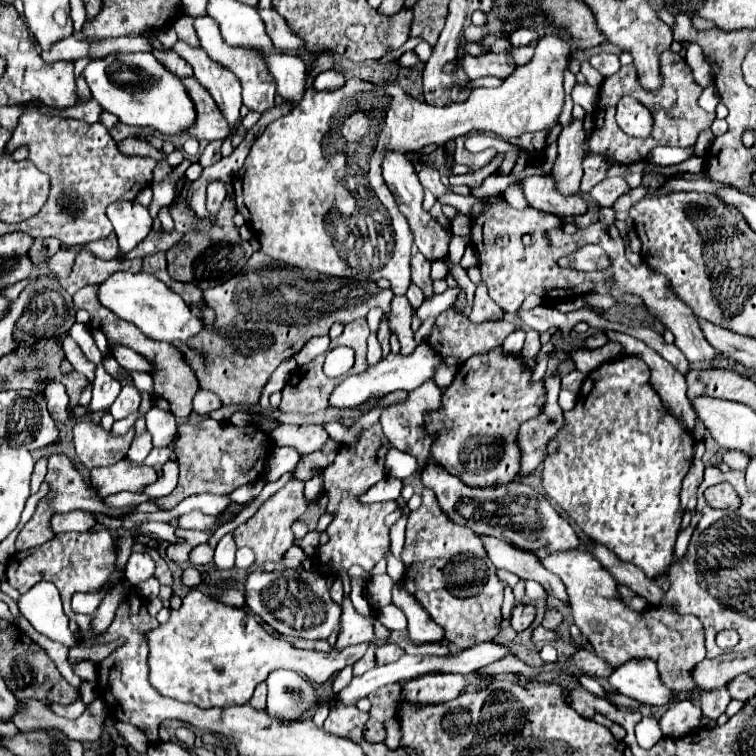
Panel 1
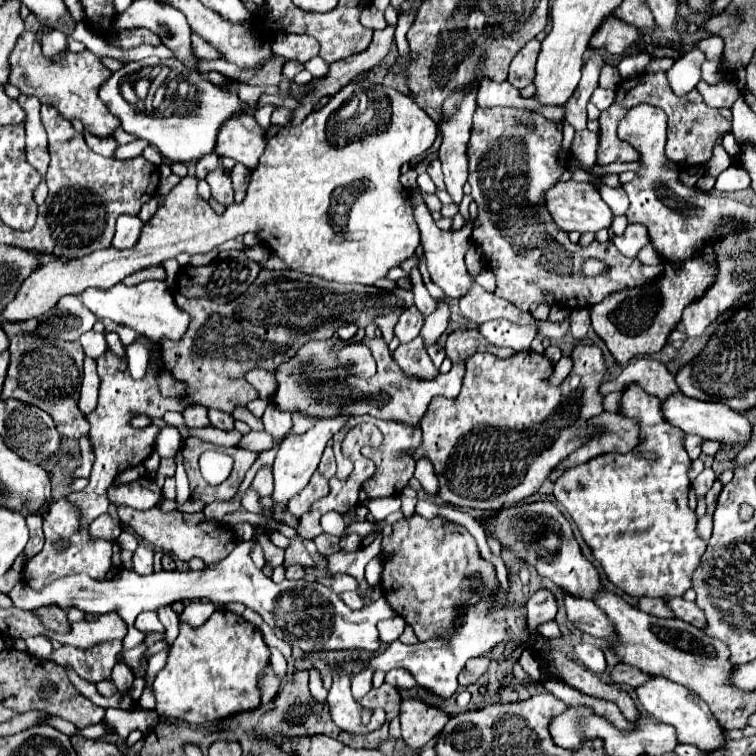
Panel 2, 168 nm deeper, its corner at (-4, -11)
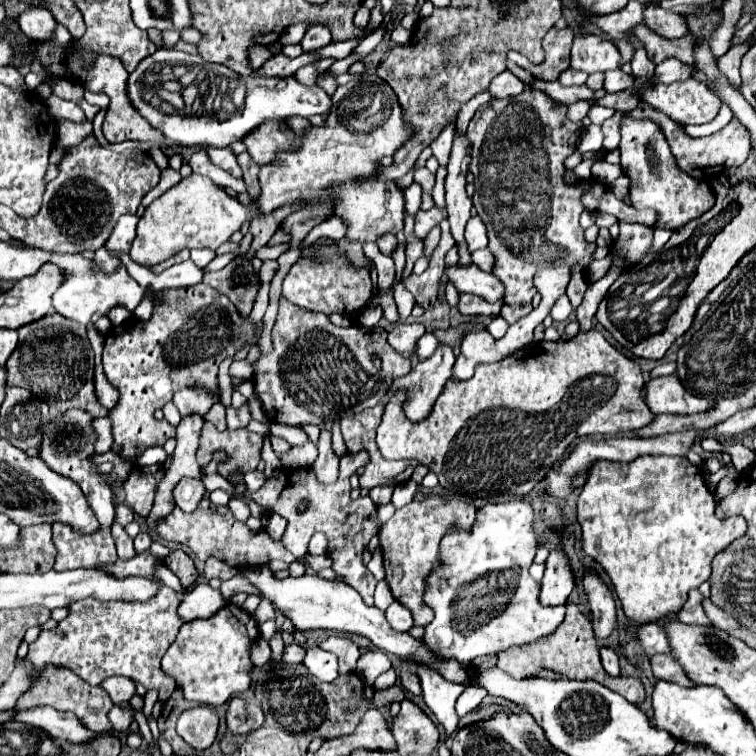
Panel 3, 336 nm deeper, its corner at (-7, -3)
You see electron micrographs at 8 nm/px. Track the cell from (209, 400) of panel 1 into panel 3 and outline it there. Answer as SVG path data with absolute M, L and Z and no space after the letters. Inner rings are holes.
M243 403L239 409L229 407L227 409L227 425L229 429L243 429L247 427L251 421L251 411L249 411L249 403Z

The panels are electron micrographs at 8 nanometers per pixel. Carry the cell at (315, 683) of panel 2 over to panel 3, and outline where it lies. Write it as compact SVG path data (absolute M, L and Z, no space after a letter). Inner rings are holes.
M307 647L307 655L303 659L303 665L321 681L331 683L339 677L337 657L319 649L319 647Z

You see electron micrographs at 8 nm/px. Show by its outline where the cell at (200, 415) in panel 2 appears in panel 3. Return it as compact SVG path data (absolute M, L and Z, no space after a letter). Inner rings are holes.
M215 403L211 407L211 413L205 415L205 421L211 421L219 431L227 429L227 421L225 421L225 407L221 403Z

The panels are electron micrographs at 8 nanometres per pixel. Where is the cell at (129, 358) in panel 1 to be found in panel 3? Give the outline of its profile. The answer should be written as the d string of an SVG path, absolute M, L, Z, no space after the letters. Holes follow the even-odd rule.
M113 307L113 309L107 313L109 321L113 323L113 327L121 325L121 323L123 323L123 321L127 321L131 315L133 315L133 313L129 313L125 307Z

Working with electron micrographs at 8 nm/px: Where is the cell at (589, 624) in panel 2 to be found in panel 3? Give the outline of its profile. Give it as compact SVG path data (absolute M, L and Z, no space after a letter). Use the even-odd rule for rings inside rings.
M649 623L643 627L637 627L637 639L633 639L647 657L657 653L671 653L667 631L661 623Z

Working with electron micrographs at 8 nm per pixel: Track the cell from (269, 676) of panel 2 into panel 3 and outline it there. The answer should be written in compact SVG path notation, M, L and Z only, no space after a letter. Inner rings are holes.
M277 629L277 633L271 637L271 641L267 641L273 649L273 657L271 661L281 661L281 653L283 653L283 639L281 639L281 629Z

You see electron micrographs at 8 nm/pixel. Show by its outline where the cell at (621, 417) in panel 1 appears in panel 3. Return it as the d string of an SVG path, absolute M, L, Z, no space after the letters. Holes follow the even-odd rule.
M643 455L627 465L599 461L593 465L581 489L577 509L577 519L583 529L583 551L605 569L627 619L635 625L677 615L687 601L687 593L709 579L713 557L747 531L747 522L742 516L719 519L715 515L715 499L705 485L701 469L685 457Z

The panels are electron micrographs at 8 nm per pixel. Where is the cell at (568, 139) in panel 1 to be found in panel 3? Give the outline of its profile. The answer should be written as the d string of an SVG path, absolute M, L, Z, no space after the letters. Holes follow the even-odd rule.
M577 31L571 49L571 67L585 73L605 72L617 69L621 61L613 43L587 31Z

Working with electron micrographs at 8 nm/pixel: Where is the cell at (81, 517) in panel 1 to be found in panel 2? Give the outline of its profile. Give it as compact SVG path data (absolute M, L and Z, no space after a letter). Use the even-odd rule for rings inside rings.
M108 513L100 515L98 519L94 519L92 525L88 527L88 535L92 539L118 539L120 533L122 533L120 525Z

